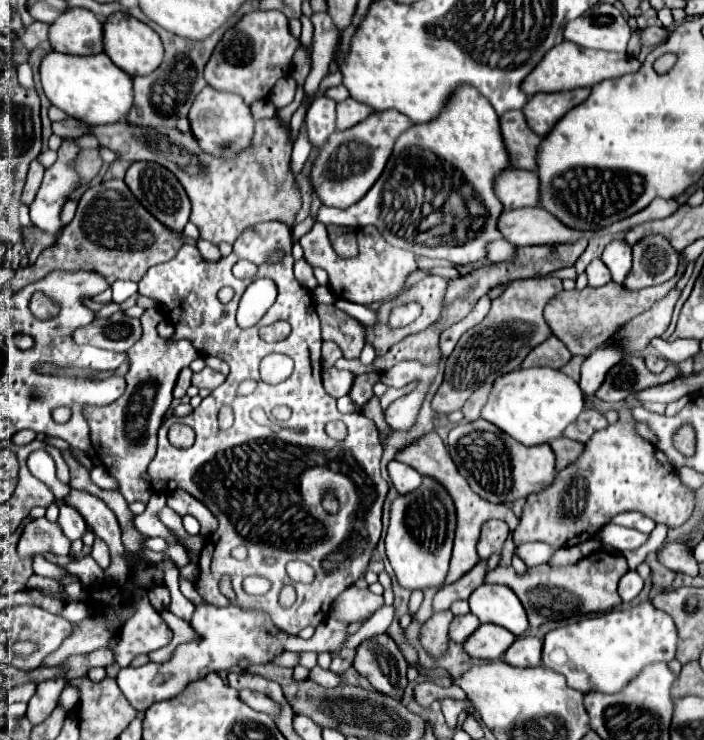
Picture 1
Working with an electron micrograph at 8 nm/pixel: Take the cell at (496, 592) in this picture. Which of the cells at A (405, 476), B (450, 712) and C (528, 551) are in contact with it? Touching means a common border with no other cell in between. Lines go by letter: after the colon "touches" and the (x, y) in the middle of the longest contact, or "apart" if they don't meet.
A: apart
B: apart
C: apart

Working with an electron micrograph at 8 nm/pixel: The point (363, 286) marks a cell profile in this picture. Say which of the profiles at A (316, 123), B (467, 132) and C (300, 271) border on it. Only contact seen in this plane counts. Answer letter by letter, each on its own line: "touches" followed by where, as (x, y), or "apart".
A: apart
B: touches (386, 240)
C: touches (307, 261)

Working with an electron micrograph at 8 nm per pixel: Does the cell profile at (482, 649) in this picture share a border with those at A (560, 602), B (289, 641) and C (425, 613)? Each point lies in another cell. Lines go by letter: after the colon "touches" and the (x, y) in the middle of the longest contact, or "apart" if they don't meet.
A: apart
B: apart
C: apart

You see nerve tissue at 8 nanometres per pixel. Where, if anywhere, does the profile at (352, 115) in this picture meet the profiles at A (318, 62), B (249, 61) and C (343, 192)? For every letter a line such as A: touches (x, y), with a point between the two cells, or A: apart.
A: apart
B: apart
C: touches (356, 124)

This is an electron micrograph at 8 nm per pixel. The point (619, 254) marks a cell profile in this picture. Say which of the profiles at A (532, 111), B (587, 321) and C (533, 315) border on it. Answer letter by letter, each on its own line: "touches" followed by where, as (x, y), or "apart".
A: apart
B: touches (617, 284)
C: apart

